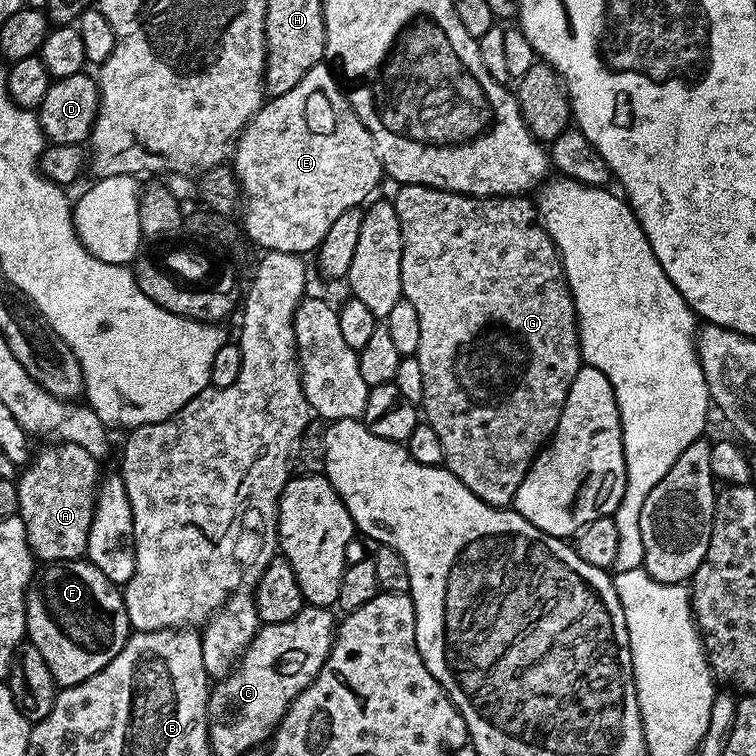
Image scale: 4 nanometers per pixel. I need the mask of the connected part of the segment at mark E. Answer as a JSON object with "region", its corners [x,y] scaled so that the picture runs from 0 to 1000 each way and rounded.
{"region":[[[429,82],[417,85],[389,119],[378,119],[378,124],[358,128],[344,139],[310,187],[304,221],[312,229],[325,266],[320,306],[340,329],[356,333],[417,335],[442,292],[458,283],[458,278],[478,274],[493,258],[491,254],[503,233],[505,238],[503,204],[495,183],[466,144],[439,91]]]}

